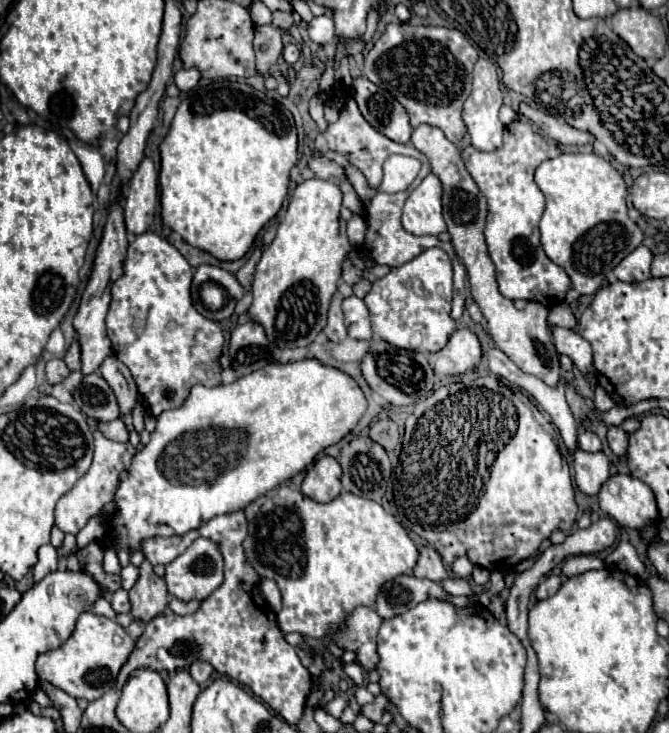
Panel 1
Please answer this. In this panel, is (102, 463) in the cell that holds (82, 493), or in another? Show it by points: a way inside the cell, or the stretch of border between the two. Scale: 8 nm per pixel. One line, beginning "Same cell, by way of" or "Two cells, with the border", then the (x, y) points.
Same cell, by way of (82, 487)

